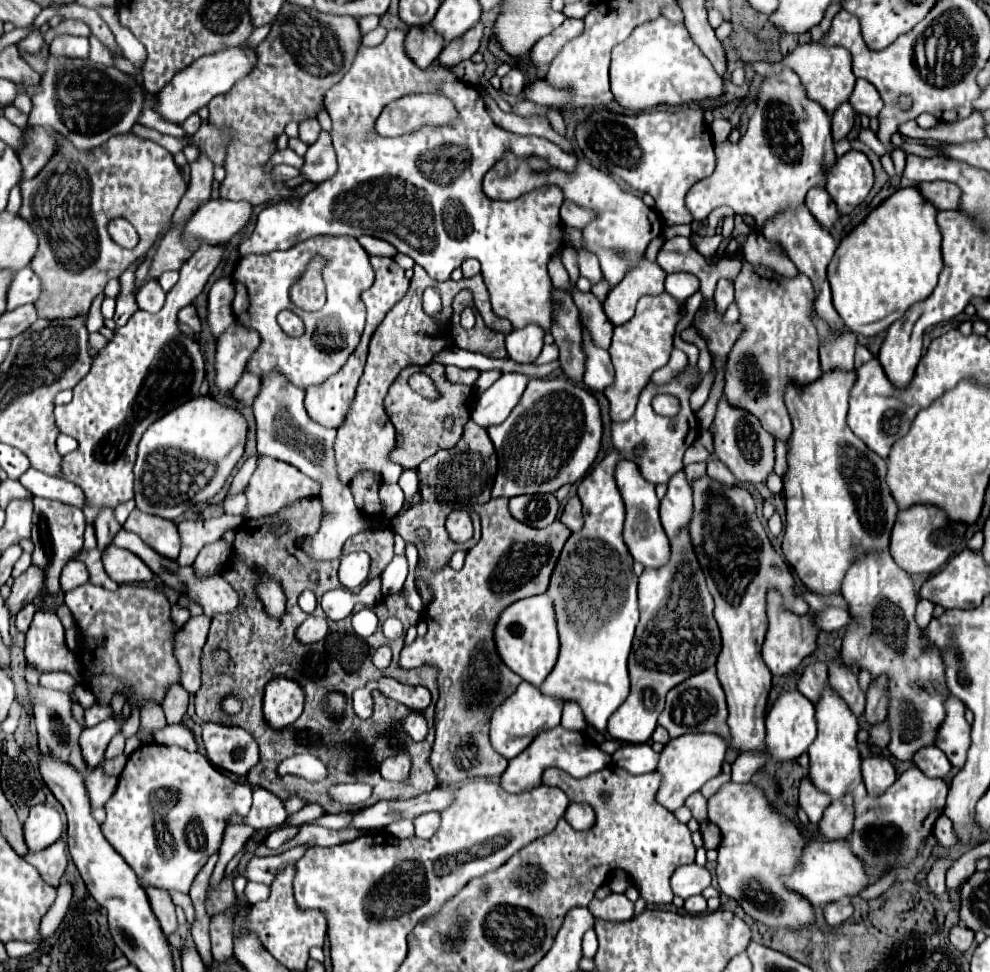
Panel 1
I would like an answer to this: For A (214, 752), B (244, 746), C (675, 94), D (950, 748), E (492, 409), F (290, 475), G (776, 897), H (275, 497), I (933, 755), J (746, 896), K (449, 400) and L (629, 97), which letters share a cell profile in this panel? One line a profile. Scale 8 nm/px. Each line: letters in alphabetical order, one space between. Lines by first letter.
A B
C L
D
E
F H
G J
I
K

